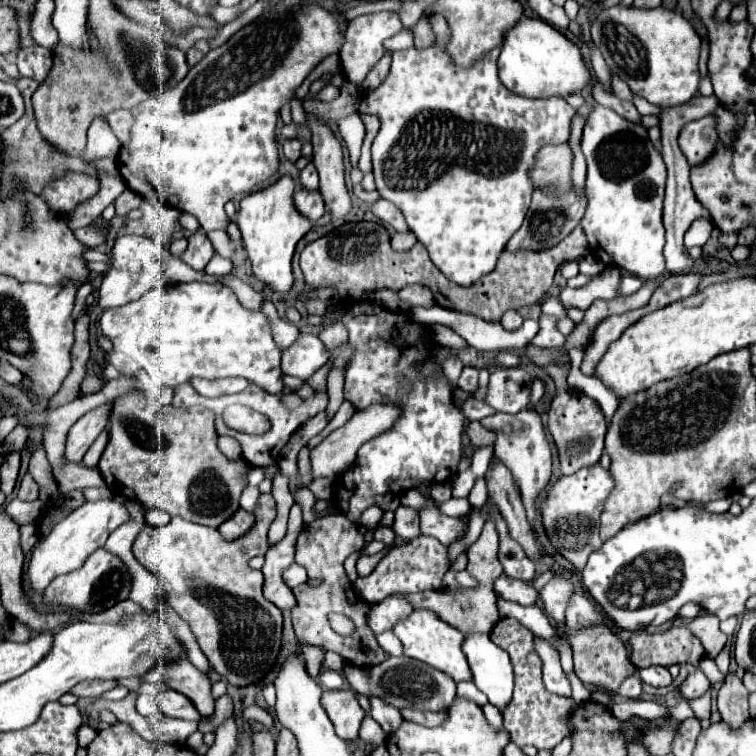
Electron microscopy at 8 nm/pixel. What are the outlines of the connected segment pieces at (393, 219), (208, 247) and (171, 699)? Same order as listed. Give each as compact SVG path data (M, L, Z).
M379 198L379 200L371 206L371 212L373 212L377 218L381 218L385 224L393 226L397 232L407 230L405 218L403 218L401 210L399 210L393 202L389 202L389 200L385 200L385 198Z
M197 230L187 240L189 240L189 246L187 246L187 252L181 256L183 262L189 264L193 270L203 270L207 262L217 254L211 240L203 230Z
M165 688L157 694L157 706L161 708L163 714L171 716L171 718L185 718L185 720L201 720L201 714L197 714L197 708L193 706L193 702L189 698L185 698L185 694L175 692L171 688Z

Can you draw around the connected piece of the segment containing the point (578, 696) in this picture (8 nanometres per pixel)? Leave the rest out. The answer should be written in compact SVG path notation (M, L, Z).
M575 672L567 674L567 678L569 678L571 688L573 688L573 696L571 696L571 698L573 698L577 704L581 704L581 702L585 702L585 700L589 700L589 698L591 698L591 692L583 686L583 682L575 676Z

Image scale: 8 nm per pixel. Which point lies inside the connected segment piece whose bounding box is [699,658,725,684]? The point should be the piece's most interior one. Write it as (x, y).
(708, 666)

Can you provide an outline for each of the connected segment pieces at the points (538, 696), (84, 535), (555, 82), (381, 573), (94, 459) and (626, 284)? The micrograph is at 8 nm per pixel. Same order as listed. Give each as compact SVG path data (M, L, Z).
M503 618L495 624L495 628L491 630L489 636L499 648L503 648L511 656L511 664L513 664L513 672L515 672L513 698L503 712L505 730L511 734L511 740L519 748L535 746L537 750L553 750L569 734L565 716L569 716L577 704L573 700L561 698L557 694L549 694L545 690L543 680L541 680L543 662L535 652L533 634L525 626L521 626L513 618Z
M97 500L97 502L83 502L77 510L73 510L65 520L61 520L45 538L45 542L37 542L37 546L31 552L31 560L27 564L27 576L29 588L33 592L43 592L57 576L69 574L85 564L85 560L105 544L105 538L121 524L129 520L129 512L123 504L109 500Z
M521 18L503 40L499 56L499 78L507 90L525 98L551 98L581 92L591 82L591 72L581 56L577 44L573 44L557 28L543 20Z
M421 535L413 542L405 542L395 546L379 564L377 568L365 576L355 580L355 590L367 602L381 602L395 592L423 592L423 590L439 590L441 580L447 572L447 548L431 536Z
M103 430L99 434L99 438L93 442L93 446L86 452L82 463L87 467L97 466L105 446L107 446L107 442L109 442L109 430Z
M627 274L627 276L623 276L623 278L621 278L617 292L619 292L621 296L629 296L629 294L637 292L637 290L641 288L641 284L643 284L641 280L637 280L637 278L633 278L631 274Z

